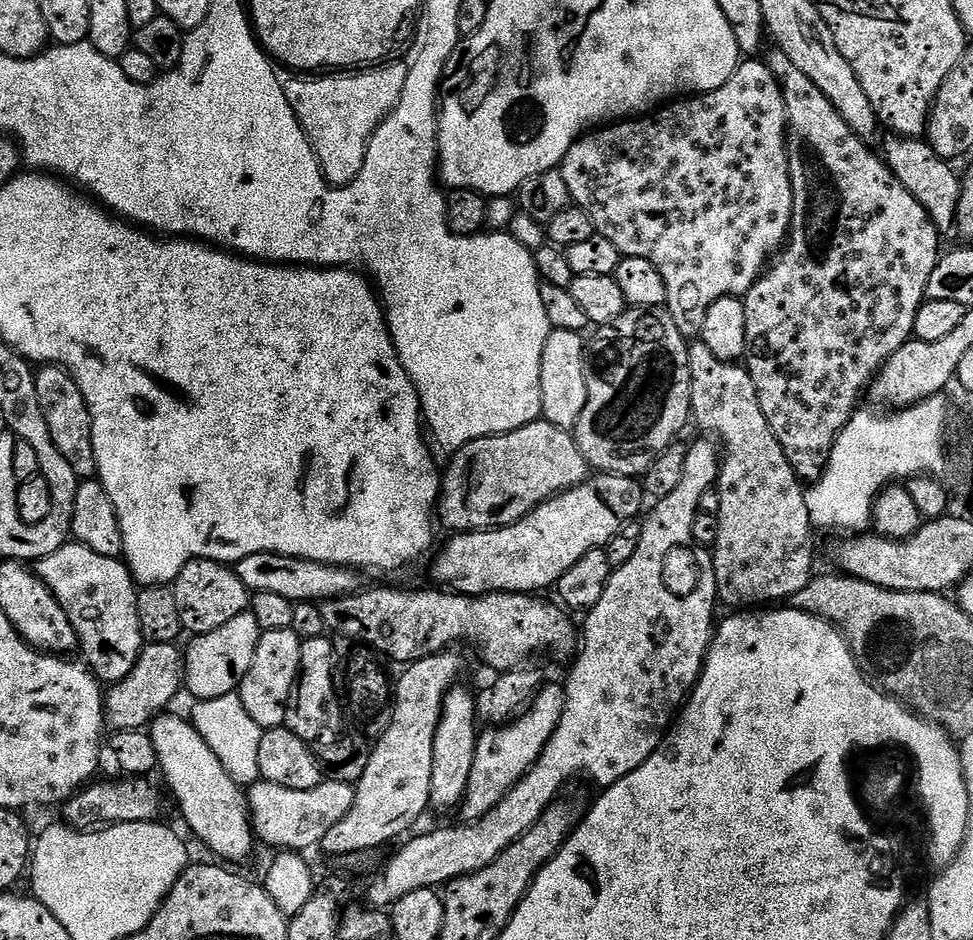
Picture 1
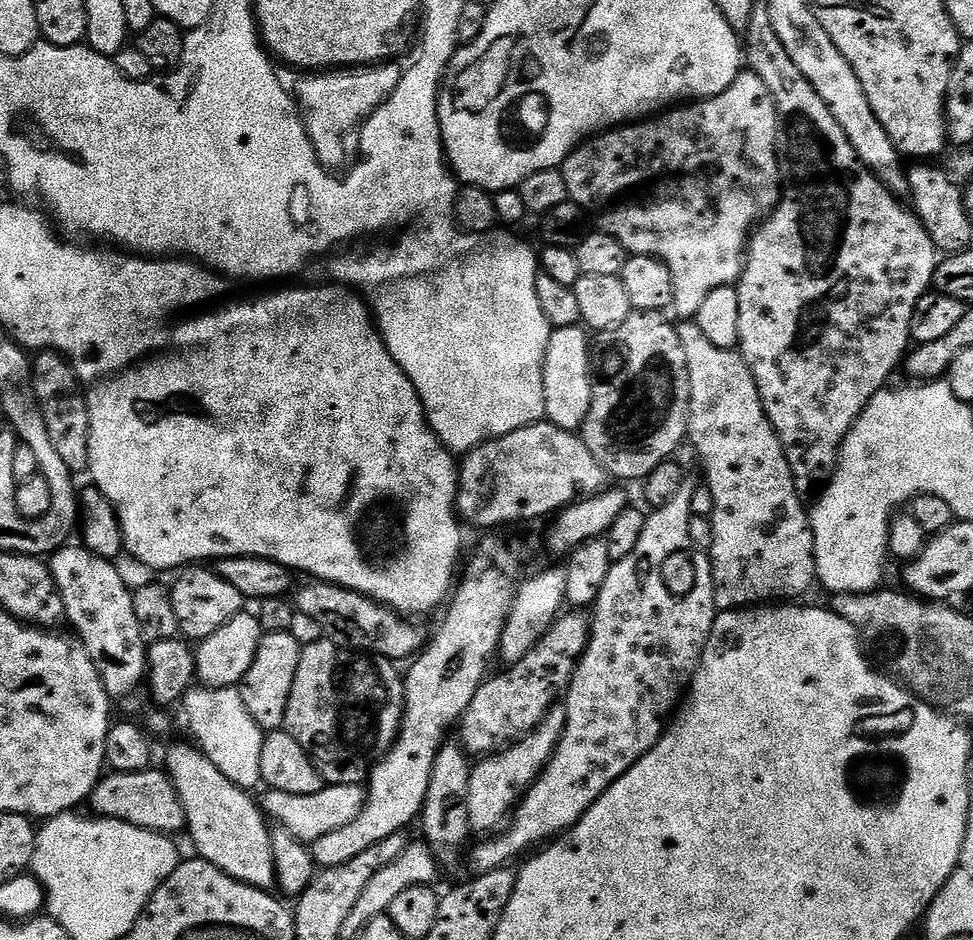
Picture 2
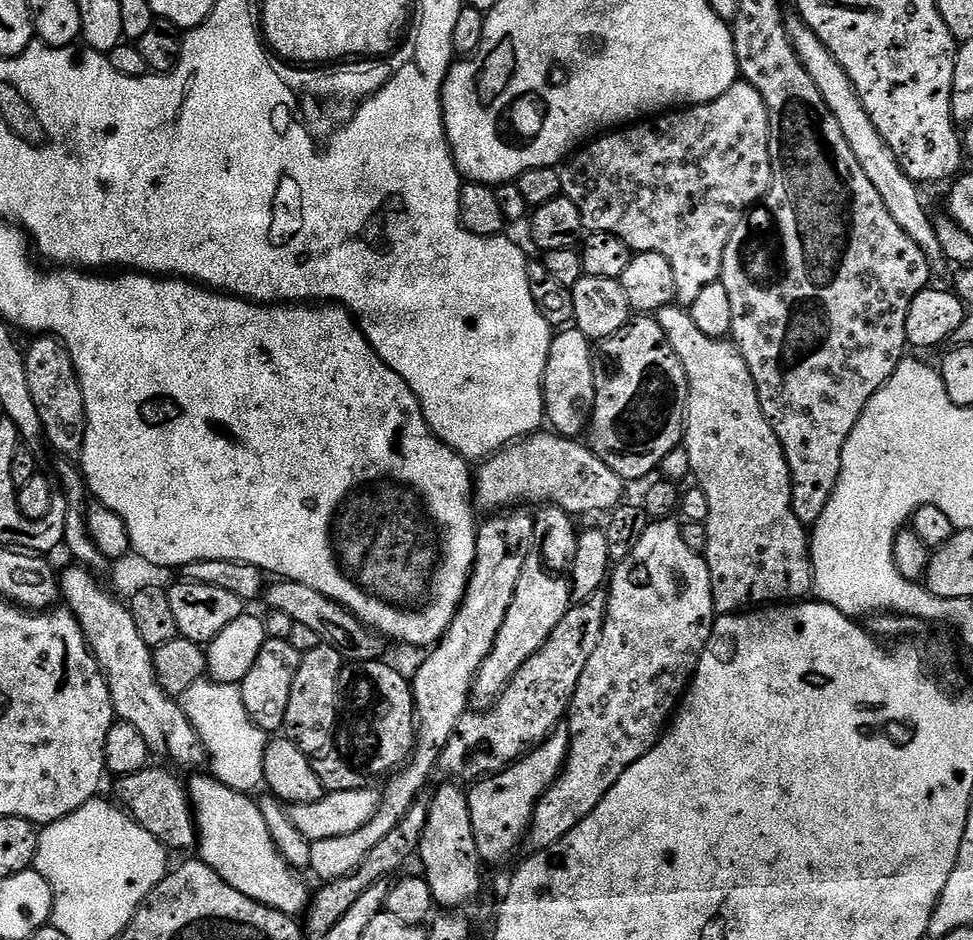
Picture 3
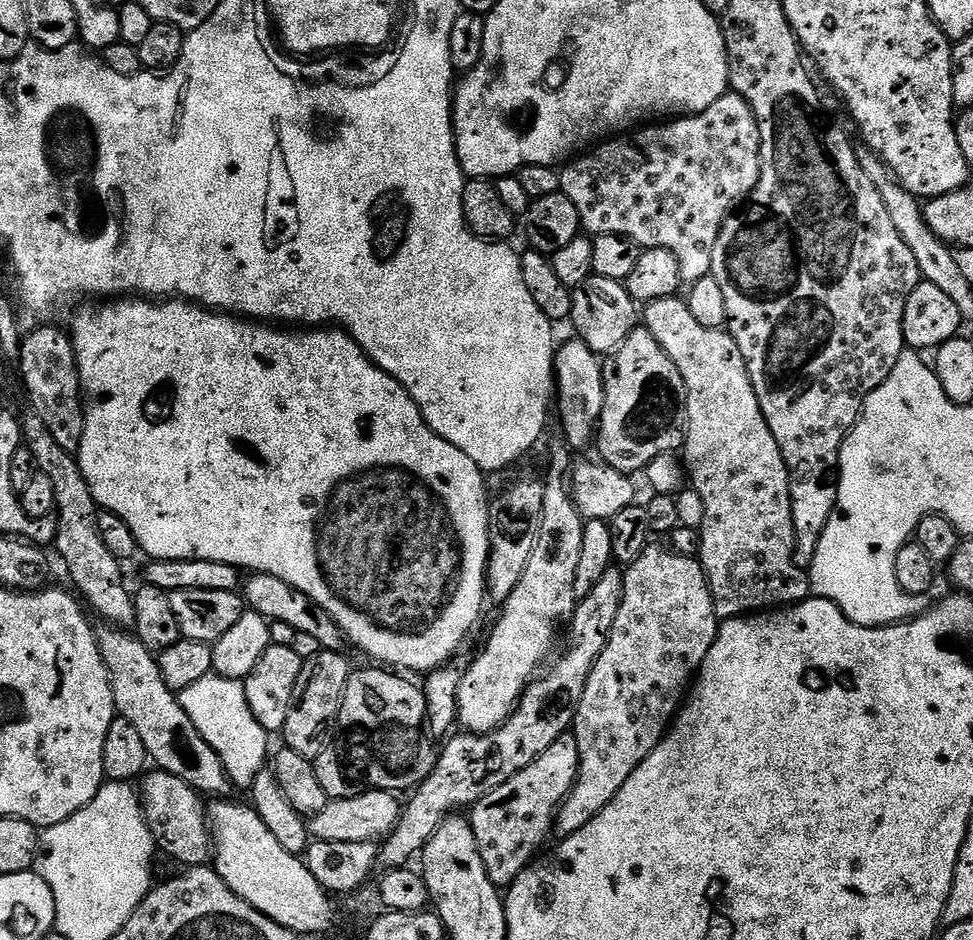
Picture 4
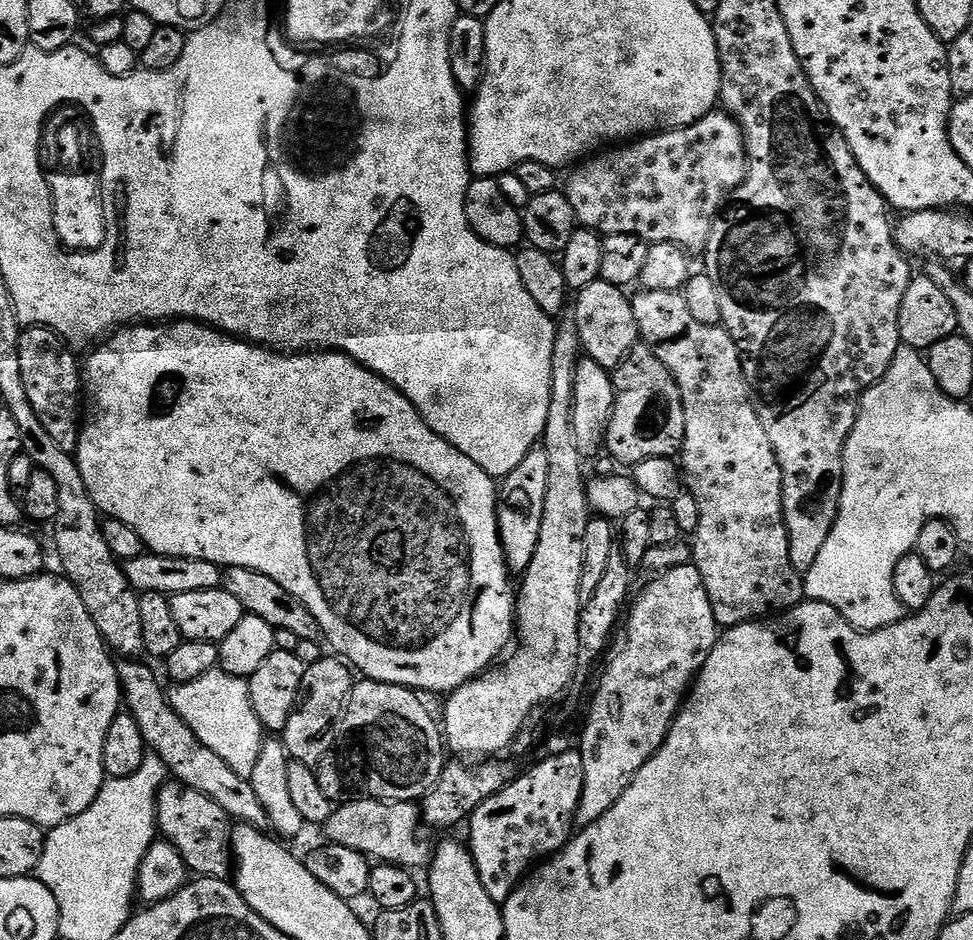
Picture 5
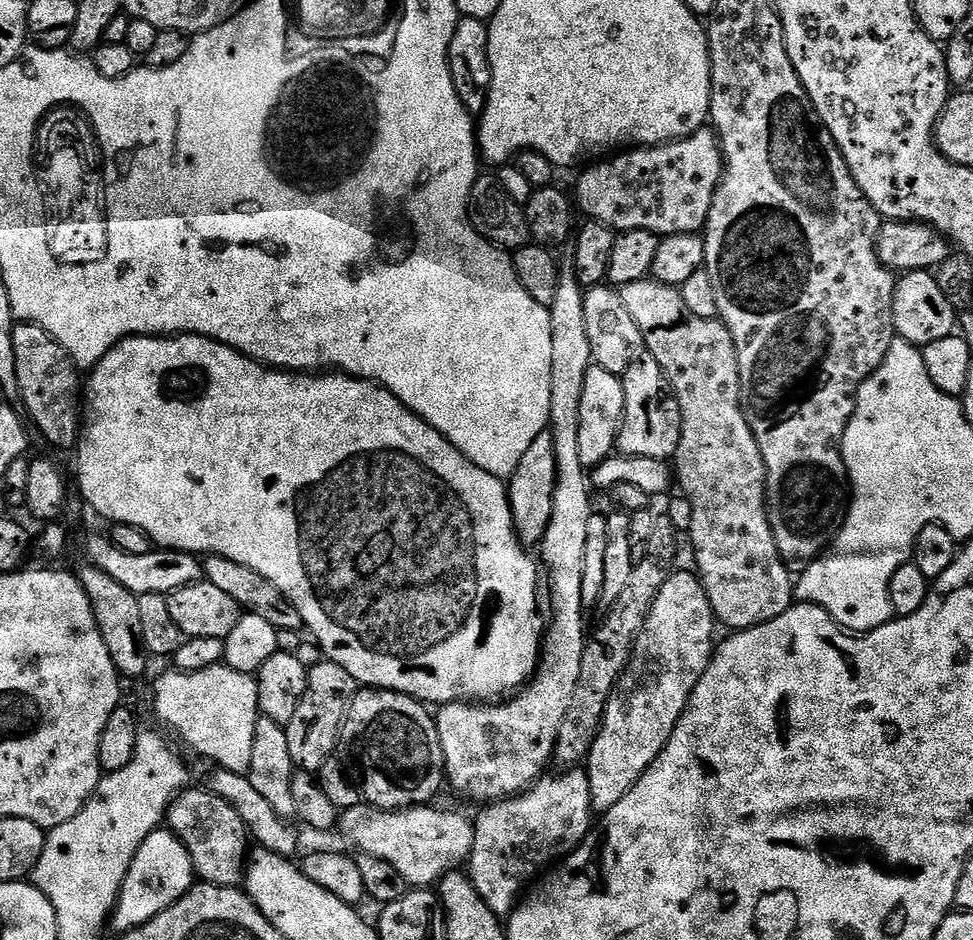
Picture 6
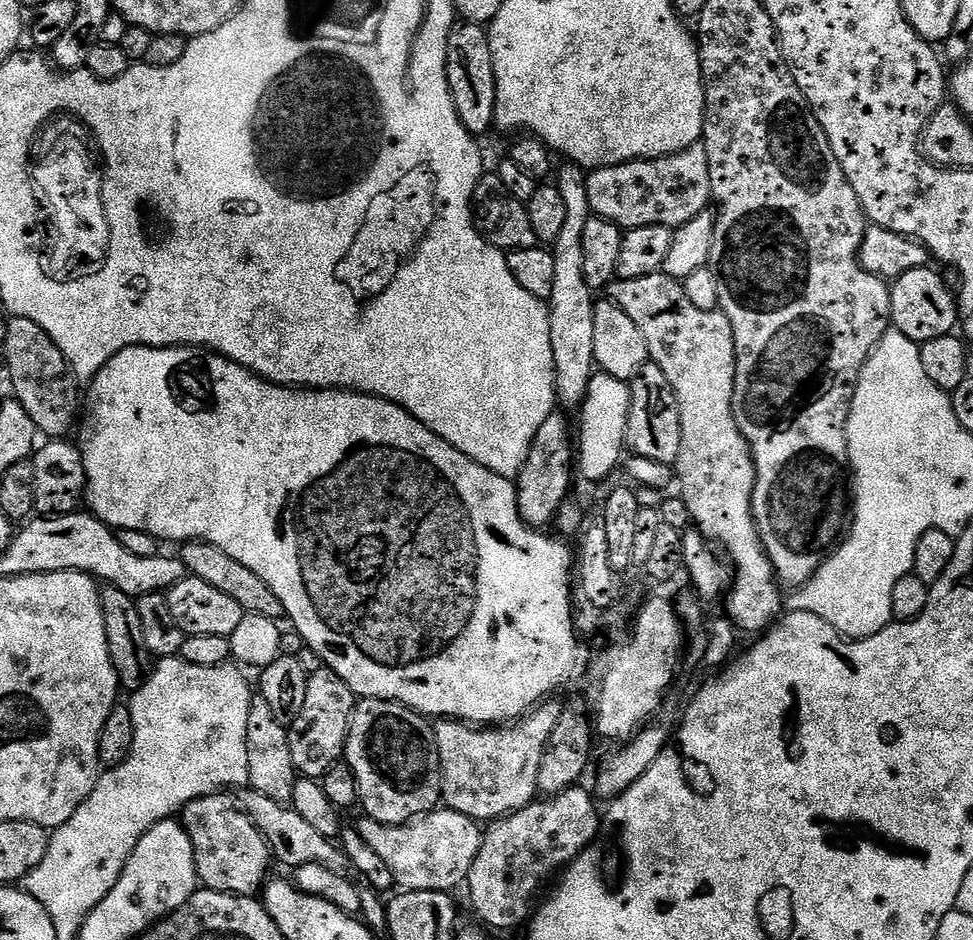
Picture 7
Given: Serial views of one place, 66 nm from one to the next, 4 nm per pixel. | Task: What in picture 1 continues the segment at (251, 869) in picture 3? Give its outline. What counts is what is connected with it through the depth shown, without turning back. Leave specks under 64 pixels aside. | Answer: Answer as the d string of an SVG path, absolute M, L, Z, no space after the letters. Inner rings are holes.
M161 714L152 721L150 725L150 735L154 742L154 750L158 750L158 772L159 775L164 775L164 780L168 783L168 788L172 791L172 796L176 799L177 804L180 806L180 812L184 815L186 823L192 827L192 832L213 852L216 857L224 862L232 862L228 860L244 860L252 852L252 844L254 845L254 833L252 830L252 822L248 814L248 802L245 793L242 791L241 785L234 778L230 778L230 774L226 774L226 766L222 766L222 762L218 762L218 754L214 754L214 750L210 750L208 740L202 738L202 734L198 734L198 730L192 725L191 719L180 716L168 716L172 714Z

